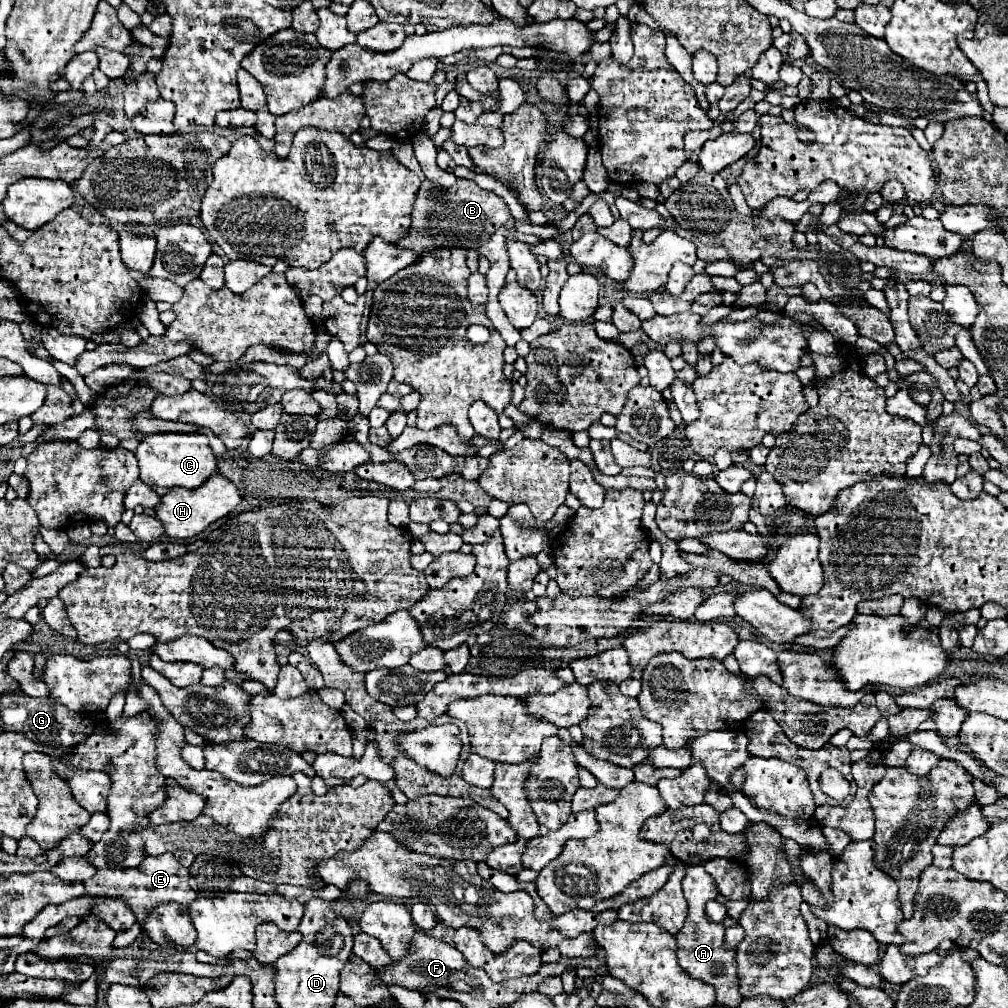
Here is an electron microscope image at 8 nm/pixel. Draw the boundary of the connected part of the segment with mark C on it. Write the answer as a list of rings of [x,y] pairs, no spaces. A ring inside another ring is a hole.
[[[154,433],[146,435],[146,439],[138,445],[136,451],[140,479],[146,485],[156,487],[186,487],[198,489],[212,473],[216,473],[216,459],[208,445],[206,435],[184,435],[184,433]]]

